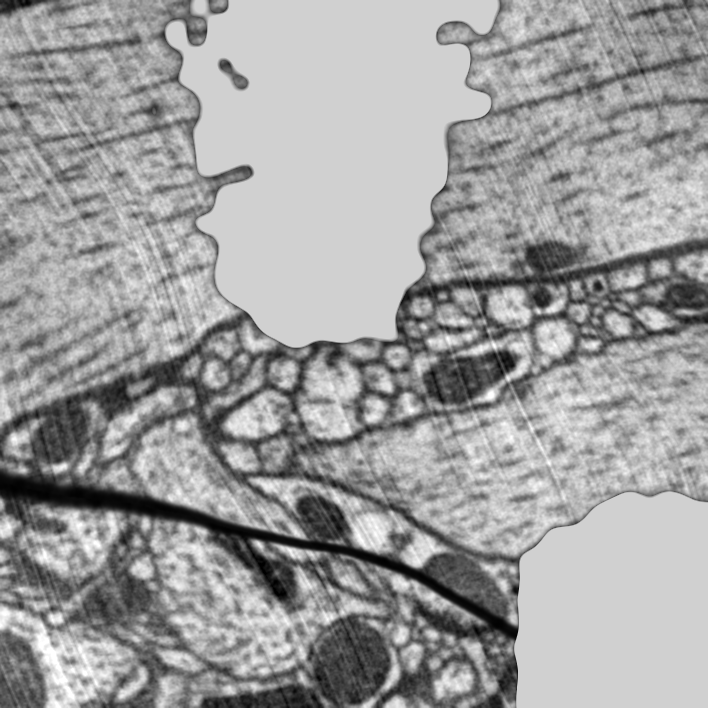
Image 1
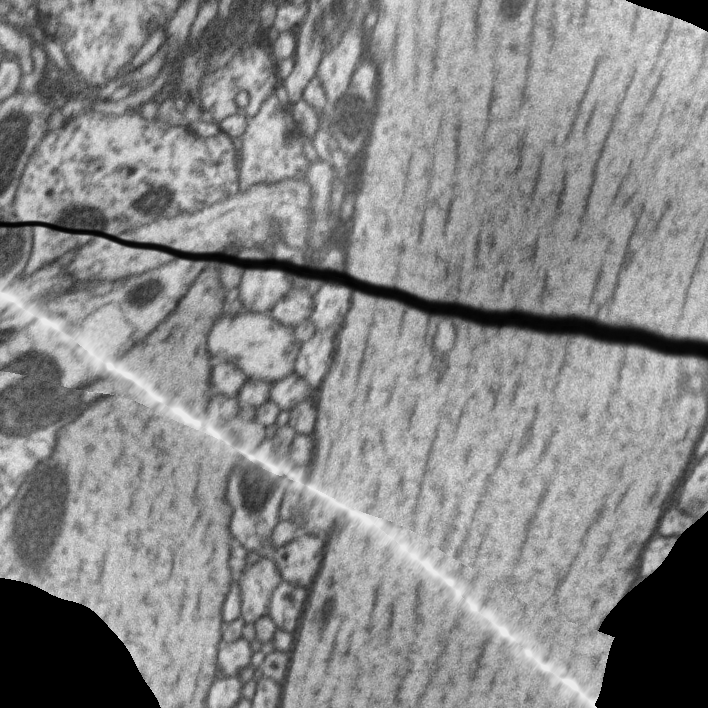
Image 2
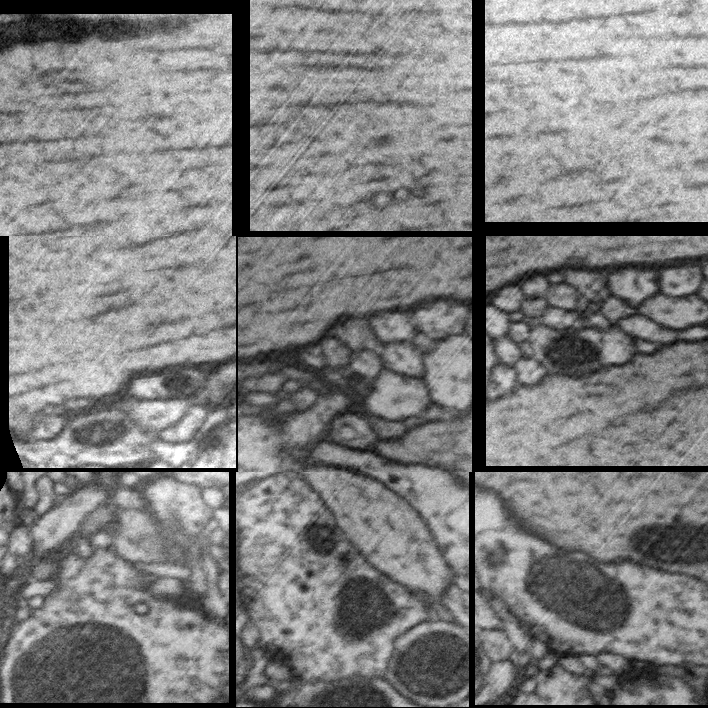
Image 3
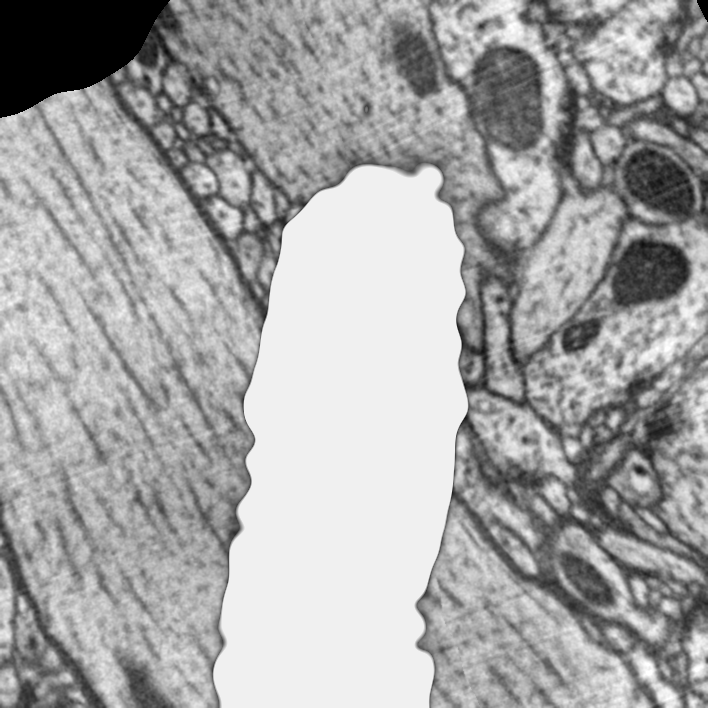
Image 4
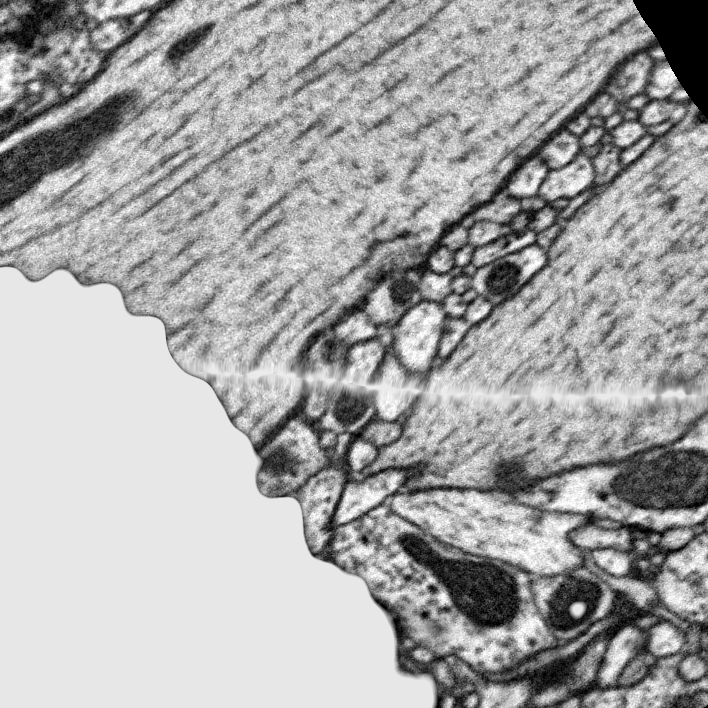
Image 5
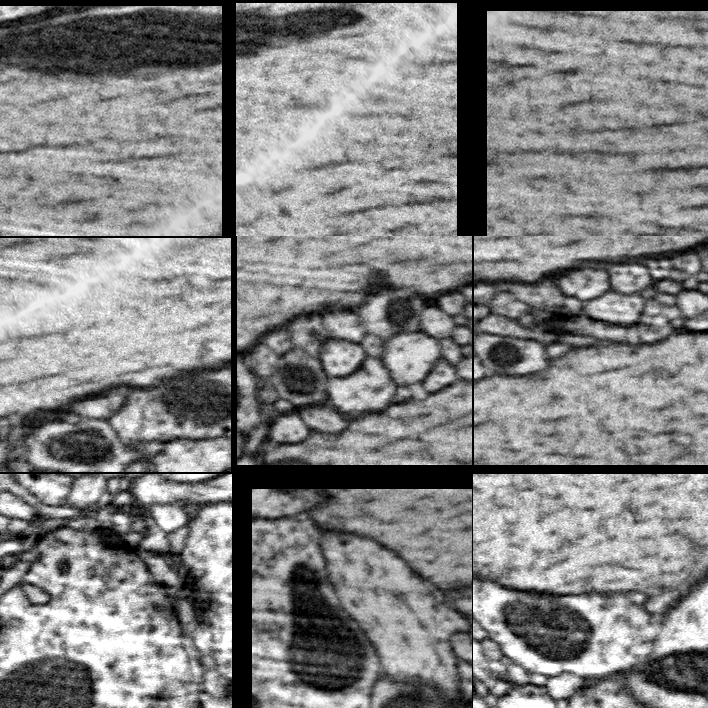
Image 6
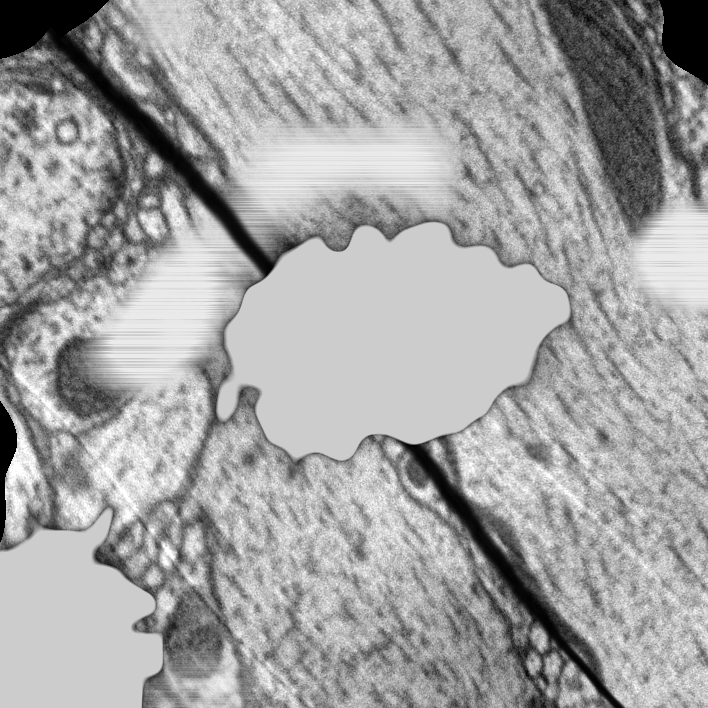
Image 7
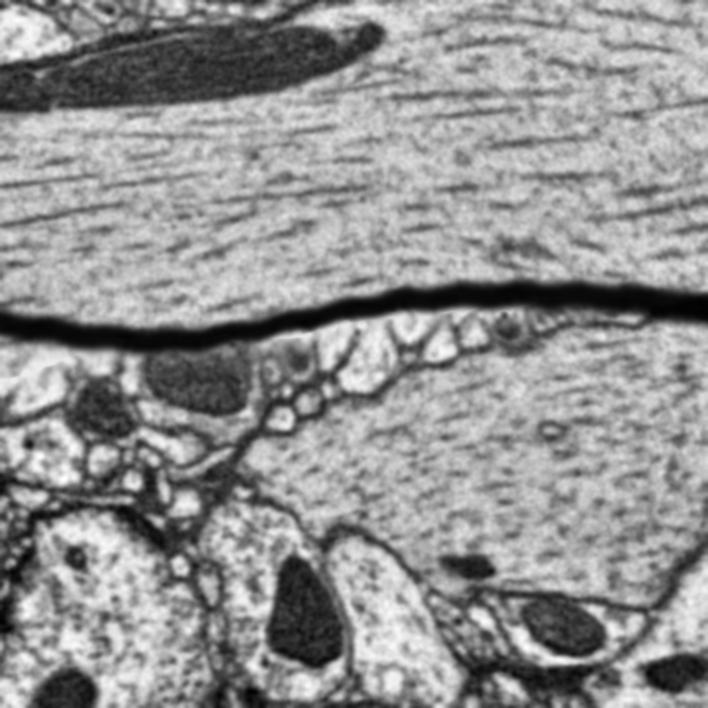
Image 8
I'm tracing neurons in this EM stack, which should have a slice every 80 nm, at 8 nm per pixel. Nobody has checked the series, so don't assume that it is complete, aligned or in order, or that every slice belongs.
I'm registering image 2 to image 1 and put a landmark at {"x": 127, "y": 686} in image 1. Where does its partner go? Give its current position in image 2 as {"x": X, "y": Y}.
{"x": 73, "y": 57}

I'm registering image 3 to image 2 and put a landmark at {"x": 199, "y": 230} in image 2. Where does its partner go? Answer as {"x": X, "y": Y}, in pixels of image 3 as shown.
{"x": 332, "y": 487}

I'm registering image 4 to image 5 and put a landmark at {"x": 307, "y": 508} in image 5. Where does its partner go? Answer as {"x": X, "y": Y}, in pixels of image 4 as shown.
{"x": 509, "y": 441}

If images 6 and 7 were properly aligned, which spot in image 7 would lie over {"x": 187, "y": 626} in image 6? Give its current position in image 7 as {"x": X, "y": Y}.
{"x": 60, "y": 271}

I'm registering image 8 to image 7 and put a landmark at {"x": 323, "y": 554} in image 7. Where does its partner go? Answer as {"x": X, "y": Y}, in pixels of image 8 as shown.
{"x": 537, "y": 465}

